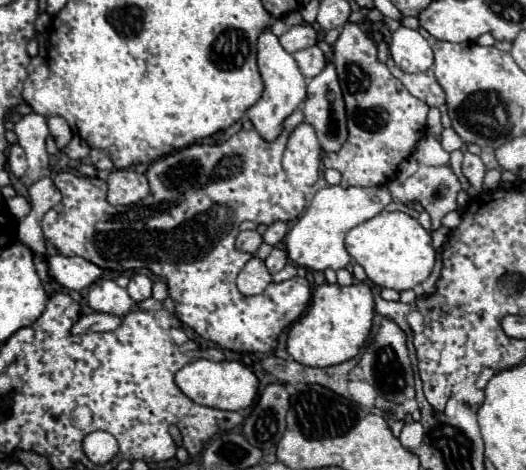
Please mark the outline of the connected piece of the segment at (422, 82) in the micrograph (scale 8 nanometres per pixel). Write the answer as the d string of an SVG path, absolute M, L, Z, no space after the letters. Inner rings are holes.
M388 58L386 66L388 66L388 70L406 86L406 90L408 90L412 96L416 96L418 100L426 102L428 106L440 108L440 106L446 102L446 100L444 100L444 90L442 90L442 86L436 82L432 70L426 70L426 72L420 72L420 74L406 74L406 72L402 72L402 70L394 64L392 58Z

